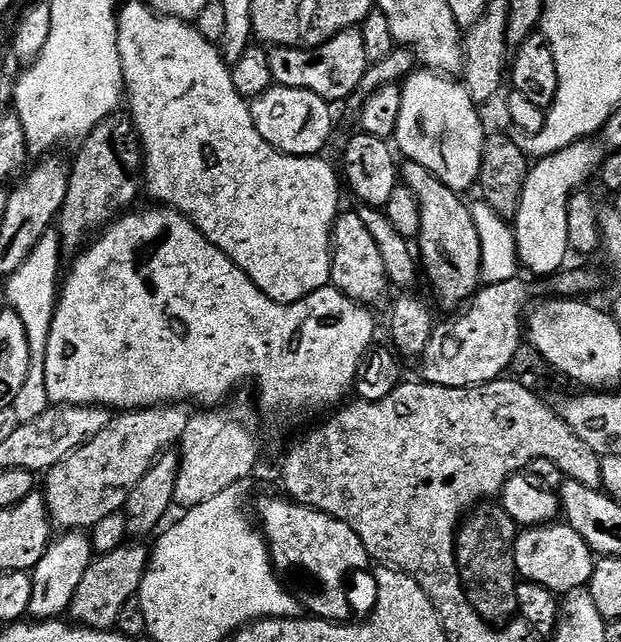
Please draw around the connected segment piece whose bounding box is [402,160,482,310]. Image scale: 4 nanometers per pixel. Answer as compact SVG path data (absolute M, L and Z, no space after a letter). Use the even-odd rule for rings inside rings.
M408 160L405 163L405 168L403 165L402 168L402 184L403 187L408 188L413 192L416 196L416 201L418 202L418 206L420 207L420 217L422 218L422 226L420 227L420 235L418 237L418 260L422 265L422 272L428 275L428 284L432 287L432 292L436 295L436 300L441 304L444 308L456 308L452 310L460 310L465 307L471 301L472 297L476 295L477 292L480 291L482 287L482 281L480 279L480 275L482 274L482 242L478 242L478 228L474 226L474 218L472 217L471 207L466 203L463 204L461 197L453 188L448 188L440 179L438 179L434 174L430 174L430 170L426 170L426 166L424 164L419 164L418 162L414 162L413 160Z

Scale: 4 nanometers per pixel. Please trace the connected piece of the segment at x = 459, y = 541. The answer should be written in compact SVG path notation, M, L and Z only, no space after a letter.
M484 502L471 509L456 534L456 565L464 596L486 623L503 626L519 613L518 577L514 546L518 526L510 514L496 502Z

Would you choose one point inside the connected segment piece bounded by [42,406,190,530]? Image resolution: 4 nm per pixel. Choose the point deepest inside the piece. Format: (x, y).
(95, 482)

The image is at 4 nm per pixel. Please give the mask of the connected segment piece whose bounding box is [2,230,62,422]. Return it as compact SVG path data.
M50 230L42 234L42 242L34 246L34 254L26 258L21 269L7 277L2 290L8 295L8 303L11 311L22 318L22 324L26 326L26 340L30 346L30 370L26 374L26 383L22 385L22 391L18 393L18 398L12 403L12 408L18 410L20 421L34 420L46 414L50 407L50 401L46 394L46 346L50 338L50 326L54 322L56 313L56 301L58 299L58 289L62 284L62 268L60 272L60 256L62 249L60 246L59 231Z

